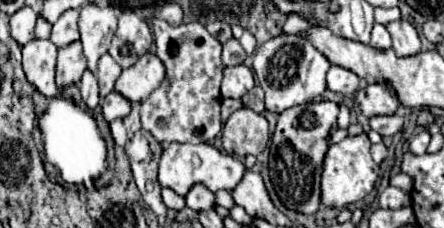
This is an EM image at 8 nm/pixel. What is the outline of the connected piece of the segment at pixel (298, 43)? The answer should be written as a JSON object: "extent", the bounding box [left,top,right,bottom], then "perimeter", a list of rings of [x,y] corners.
{"extent":[253,34,329,114],"perimeter":[[[281,34],[277,38],[271,38],[263,46],[257,48],[257,54],[253,58],[253,72],[265,90],[265,108],[271,114],[281,114],[293,106],[301,106],[311,102],[313,98],[321,96],[325,86],[325,74],[329,70],[329,60],[311,46],[303,36],[289,36]]]}

